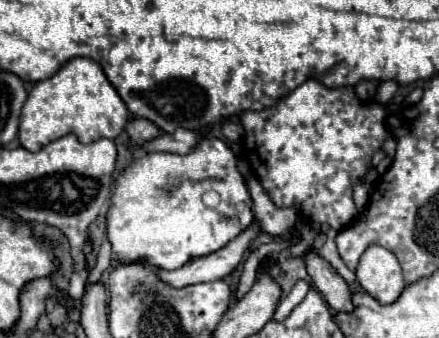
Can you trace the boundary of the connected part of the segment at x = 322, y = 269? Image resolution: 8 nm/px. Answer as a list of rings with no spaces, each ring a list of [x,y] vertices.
[[[313,251],[305,253],[303,259],[305,259],[305,265],[307,265],[307,273],[313,279],[313,285],[321,291],[327,305],[335,313],[351,313],[353,311],[351,289],[345,283],[345,279],[325,259],[315,255]]]

